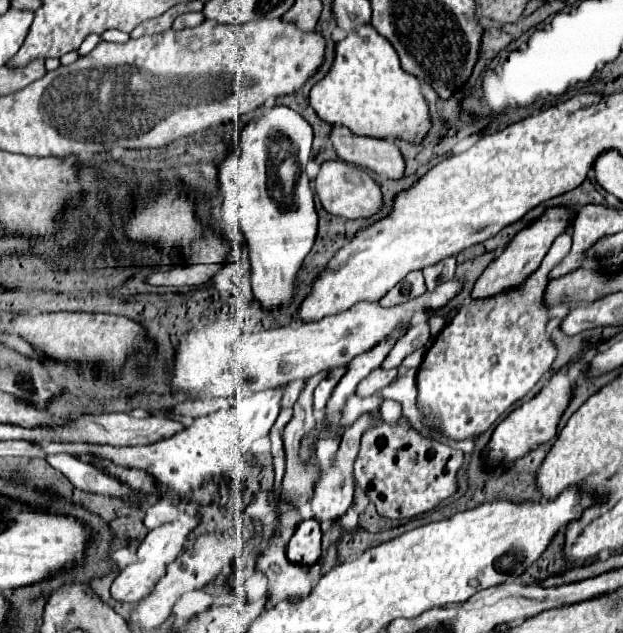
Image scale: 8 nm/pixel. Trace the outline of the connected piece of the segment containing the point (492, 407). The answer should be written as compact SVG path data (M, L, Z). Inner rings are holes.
M559 234L549 248L547 256L543 258L539 270L527 278L521 290L511 290L499 294L499 298L485 300L469 300L467 306L459 310L459 314L447 324L439 336L435 338L433 346L427 350L421 368L417 372L417 390L419 390L419 408L425 414L425 424L435 424L445 436L463 440L475 438L483 434L507 408L511 408L517 400L521 400L537 382L539 378L551 368L557 348L547 334L549 310L543 303L545 288L547 288L547 274L563 254L571 250L571 236Z

